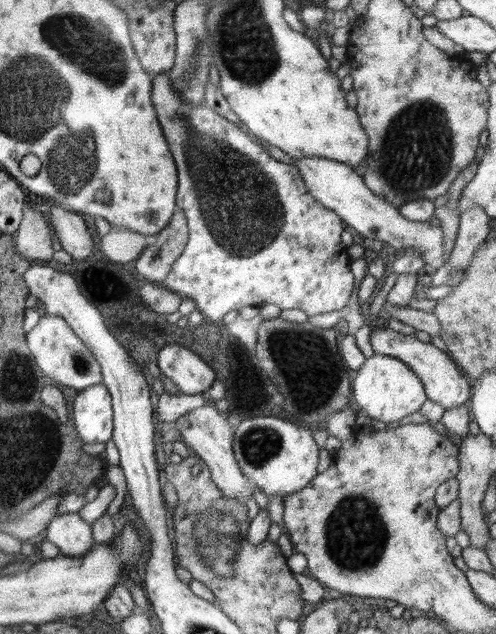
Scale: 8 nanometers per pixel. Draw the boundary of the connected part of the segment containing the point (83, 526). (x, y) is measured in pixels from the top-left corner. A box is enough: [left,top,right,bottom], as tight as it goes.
[46,513,95,557]

